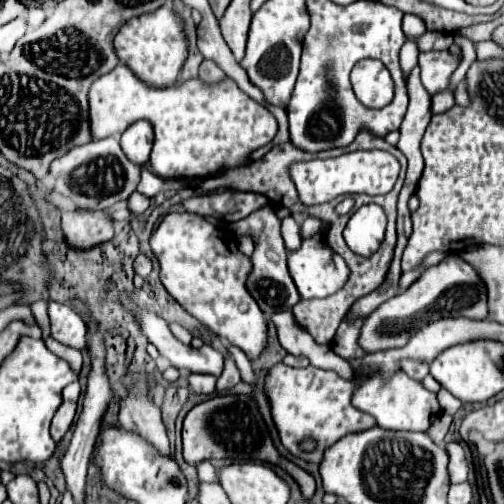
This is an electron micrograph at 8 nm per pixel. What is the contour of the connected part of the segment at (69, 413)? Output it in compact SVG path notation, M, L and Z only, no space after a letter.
M63 400L63 404L57 408L53 422L51 422L51 436L53 436L55 442L61 442L61 438L65 436L69 426L73 424L75 408L77 408L77 404L71 402L71 400Z

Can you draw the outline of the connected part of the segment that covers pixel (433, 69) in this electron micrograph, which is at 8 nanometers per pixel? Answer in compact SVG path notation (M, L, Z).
M429 50L419 54L421 80L425 90L433 96L445 92L451 86L451 76L461 64L461 56L451 54L449 50Z

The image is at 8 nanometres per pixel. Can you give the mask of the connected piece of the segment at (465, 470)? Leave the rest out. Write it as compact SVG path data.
M449 442L447 452L449 452L449 476L451 476L451 480L455 484L457 482L467 482L471 462L467 460L467 452L465 452L463 444L461 442Z

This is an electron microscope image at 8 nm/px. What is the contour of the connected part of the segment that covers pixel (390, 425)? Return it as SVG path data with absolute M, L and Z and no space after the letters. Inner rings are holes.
M401 370L395 372L389 380L381 376L367 378L363 384L359 384L359 388L355 388L351 402L355 408L371 414L377 420L377 426L385 430L423 430L425 432L441 412L437 396L429 392L421 382L411 380Z

